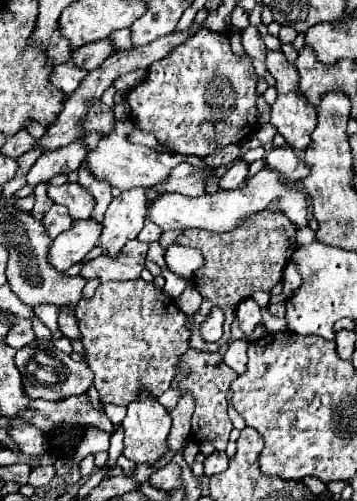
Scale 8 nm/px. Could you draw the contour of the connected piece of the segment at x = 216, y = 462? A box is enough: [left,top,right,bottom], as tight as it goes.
[204,451,228,475]

